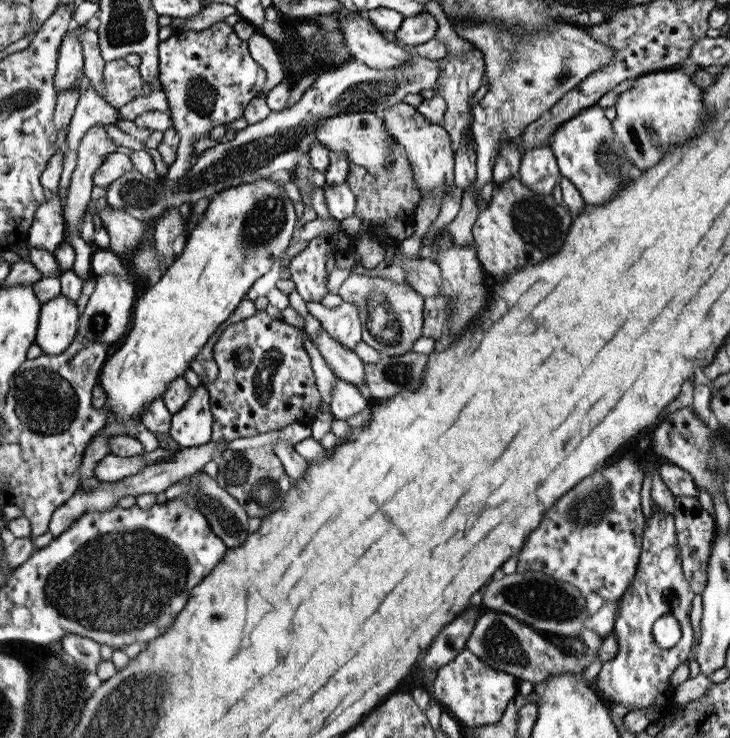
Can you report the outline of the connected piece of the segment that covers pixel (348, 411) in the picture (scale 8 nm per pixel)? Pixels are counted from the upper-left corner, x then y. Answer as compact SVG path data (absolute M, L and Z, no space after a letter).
M335 377L331 391L331 414L334 419L344 420L368 409L368 400L354 384Z

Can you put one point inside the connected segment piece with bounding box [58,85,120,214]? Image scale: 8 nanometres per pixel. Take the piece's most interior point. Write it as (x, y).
(91, 109)

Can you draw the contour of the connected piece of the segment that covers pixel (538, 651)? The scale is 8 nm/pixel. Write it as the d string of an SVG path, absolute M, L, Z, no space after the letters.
M492 610L485 612L475 622L474 628L470 632L470 638L466 640L466 647L469 652L480 658L486 666L492 666L496 670L512 674L518 680L531 681L536 686L548 679L550 675L581 674L596 659L606 662L614 659L619 652L618 639L611 632L602 642L598 655L587 648L579 656L577 654L565 654L554 643L540 635L539 630L535 630L513 616Z

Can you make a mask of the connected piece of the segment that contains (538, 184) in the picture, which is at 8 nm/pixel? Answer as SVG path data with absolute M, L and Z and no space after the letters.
M548 144L538 145L522 155L518 176L537 196L550 197L561 177L556 155Z

